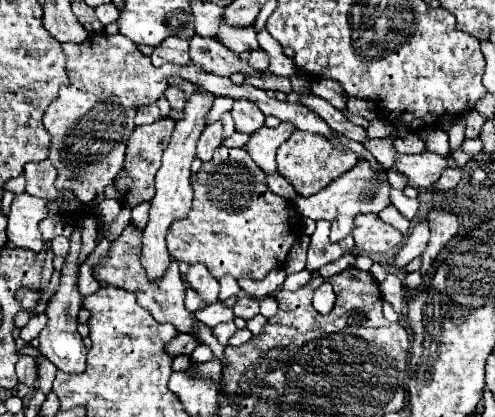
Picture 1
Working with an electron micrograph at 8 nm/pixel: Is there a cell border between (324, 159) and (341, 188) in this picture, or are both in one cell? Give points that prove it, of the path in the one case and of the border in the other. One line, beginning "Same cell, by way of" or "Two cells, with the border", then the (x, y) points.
Two cells, with the border (297, 195), (302, 197), (315, 195), (318, 191), (332, 183), (333, 180), (336, 180), (337, 176), (344, 175), (357, 162)

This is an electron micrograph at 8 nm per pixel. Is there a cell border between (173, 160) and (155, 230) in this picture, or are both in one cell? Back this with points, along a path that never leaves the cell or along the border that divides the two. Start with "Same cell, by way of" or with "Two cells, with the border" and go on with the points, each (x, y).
Same cell, by way of (167, 197)

